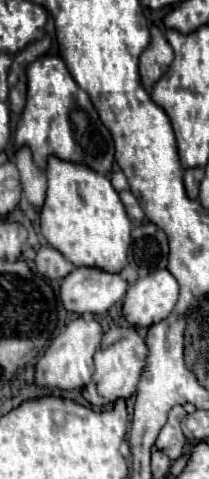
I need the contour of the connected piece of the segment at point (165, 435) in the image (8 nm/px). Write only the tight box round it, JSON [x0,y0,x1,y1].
[155,406,187,460]

